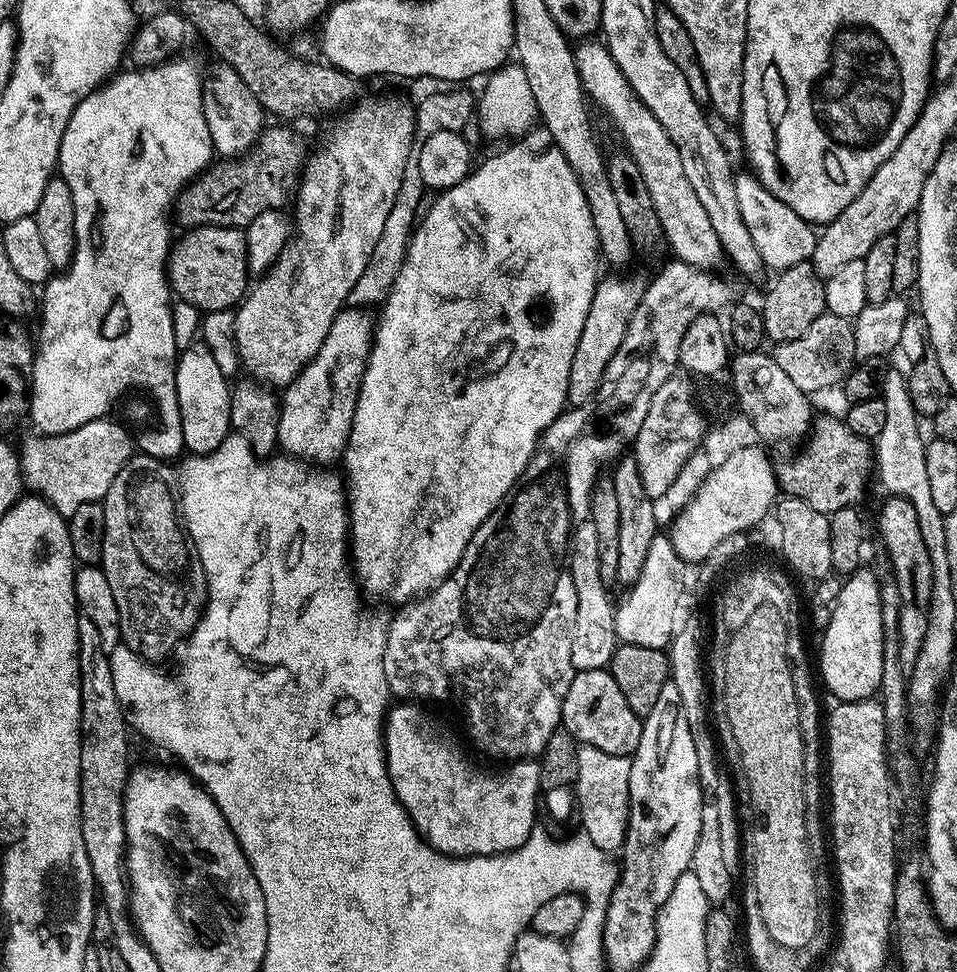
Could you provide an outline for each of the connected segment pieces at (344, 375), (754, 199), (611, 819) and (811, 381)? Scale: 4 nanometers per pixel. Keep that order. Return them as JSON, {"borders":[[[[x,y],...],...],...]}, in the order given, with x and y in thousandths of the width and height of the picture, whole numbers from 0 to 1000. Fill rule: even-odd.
{"borders":[[[[356,319],[332,364],[296,400],[288,451],[300,468],[330,479],[347,479],[358,470],[389,359],[391,329],[379,323],[376,319]]],[[[773,179],[768,182],[771,216],[775,216],[775,228],[780,228],[780,237],[784,237],[788,253],[792,253],[795,273],[799,277],[819,280],[825,274],[845,271],[852,259],[854,236],[841,223],[830,220],[830,216],[825,216],[821,208],[809,204],[809,200],[795,191],[789,180],[781,180]]],[[[606,767],[604,769],[604,800],[602,801],[602,810],[600,812],[600,827],[604,832],[604,840],[606,835],[605,851],[617,862],[617,866],[621,866],[621,870],[625,870],[625,874],[636,879],[644,879],[651,873],[652,859],[656,853],[656,822],[658,821],[658,788],[660,787],[659,778],[647,778],[646,776],[633,776],[633,772],[625,772],[621,767]]],[[[862,321],[851,329],[846,340],[837,348],[811,354],[807,365],[813,376],[833,377],[836,399],[842,404],[854,405],[857,401],[879,396],[893,379],[897,370],[893,336],[887,328]]]]}

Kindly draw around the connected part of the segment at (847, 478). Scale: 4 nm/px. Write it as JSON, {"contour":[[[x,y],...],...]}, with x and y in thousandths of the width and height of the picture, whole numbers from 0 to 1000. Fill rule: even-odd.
{"contour":[[[854,427],[848,433],[848,443],[844,445],[839,454],[840,462],[836,465],[836,470],[828,469],[824,473],[819,473],[810,478],[811,497],[814,505],[819,510],[829,510],[842,521],[851,521],[851,525],[868,529],[898,520],[899,513],[903,510],[903,505],[907,502],[907,489],[910,491],[913,486],[913,461],[908,454],[902,453],[892,442],[888,442],[881,431],[874,428]]]}

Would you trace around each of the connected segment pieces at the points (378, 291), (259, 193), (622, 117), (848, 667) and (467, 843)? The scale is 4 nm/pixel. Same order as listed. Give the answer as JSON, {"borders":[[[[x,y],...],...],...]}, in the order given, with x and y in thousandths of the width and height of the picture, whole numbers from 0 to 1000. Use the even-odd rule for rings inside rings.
{"borders":[[[[428,167],[422,176],[420,191],[417,192],[416,201],[412,204],[412,213],[408,216],[406,223],[403,224],[402,234],[399,236],[398,244],[395,245],[394,252],[382,272],[381,278],[370,292],[370,297],[364,303],[363,314],[368,317],[380,317],[382,313],[400,310],[404,299],[410,295],[412,286],[417,282],[423,261],[426,259],[426,250],[433,238],[433,231],[437,224],[438,212],[441,200],[445,194],[437,171]],[[436,218],[436,222],[435,222]]],[[[281,129],[275,133],[263,152],[256,158],[248,163],[236,163],[218,170],[200,189],[194,190],[188,197],[188,201],[182,207],[182,222],[183,225],[185,222],[192,229],[193,236],[203,235],[210,230],[223,230],[224,233],[254,237],[261,228],[265,228],[265,224],[270,224],[270,220],[283,214],[296,215],[298,213],[296,210],[300,206],[302,209],[307,198],[306,192],[312,186],[312,180],[317,174],[320,155],[318,156],[318,148],[311,139],[299,132],[300,129],[290,129],[295,130],[283,131]]],[[[619,43],[607,44],[610,46],[604,49],[602,60],[602,71],[610,86],[613,102],[620,108],[623,106],[625,110],[631,111],[632,117],[639,122],[641,130],[648,135],[649,142],[656,147],[654,155],[662,163],[671,179],[671,187],[675,187],[675,195],[679,195],[679,208],[683,208],[688,228],[692,228],[694,251],[702,254],[701,262],[715,272],[737,278],[747,277],[747,272],[751,267],[755,269],[758,261],[734,207],[729,205],[729,200],[725,200],[725,194],[717,183],[707,150],[704,150],[700,139],[696,138],[683,117],[665,100],[650,72],[635,53],[635,47],[631,43],[614,44]]],[[[901,582],[879,600],[876,619],[857,658],[857,695],[875,721],[910,720],[922,702],[922,628],[916,590]]],[[[414,722],[406,727],[405,736],[401,738],[401,779],[403,780],[403,788],[405,789],[405,799],[408,800],[408,805],[412,809],[412,817],[416,821],[416,825],[419,829],[424,833],[424,837],[428,843],[431,843],[431,849],[434,850],[435,855],[442,860],[445,867],[448,868],[451,873],[456,877],[461,877],[463,881],[519,881],[520,879],[525,879],[526,877],[536,877],[537,873],[543,872],[545,870],[545,866],[550,866],[550,862],[554,862],[554,858],[556,857],[557,852],[561,851],[562,844],[560,844],[560,827],[562,831],[562,824],[565,822],[566,816],[564,813],[564,787],[561,785],[559,781],[555,782],[541,782],[530,787],[531,790],[528,794],[509,794],[506,790],[501,790],[499,787],[496,786],[495,783],[492,782],[491,779],[488,778],[487,775],[481,771],[481,765],[475,761],[474,758],[471,757],[470,754],[467,753],[466,750],[463,749],[462,746],[459,745],[458,742],[455,741],[454,738],[450,737],[449,734],[446,733],[446,727],[440,726],[435,722]]]]}

